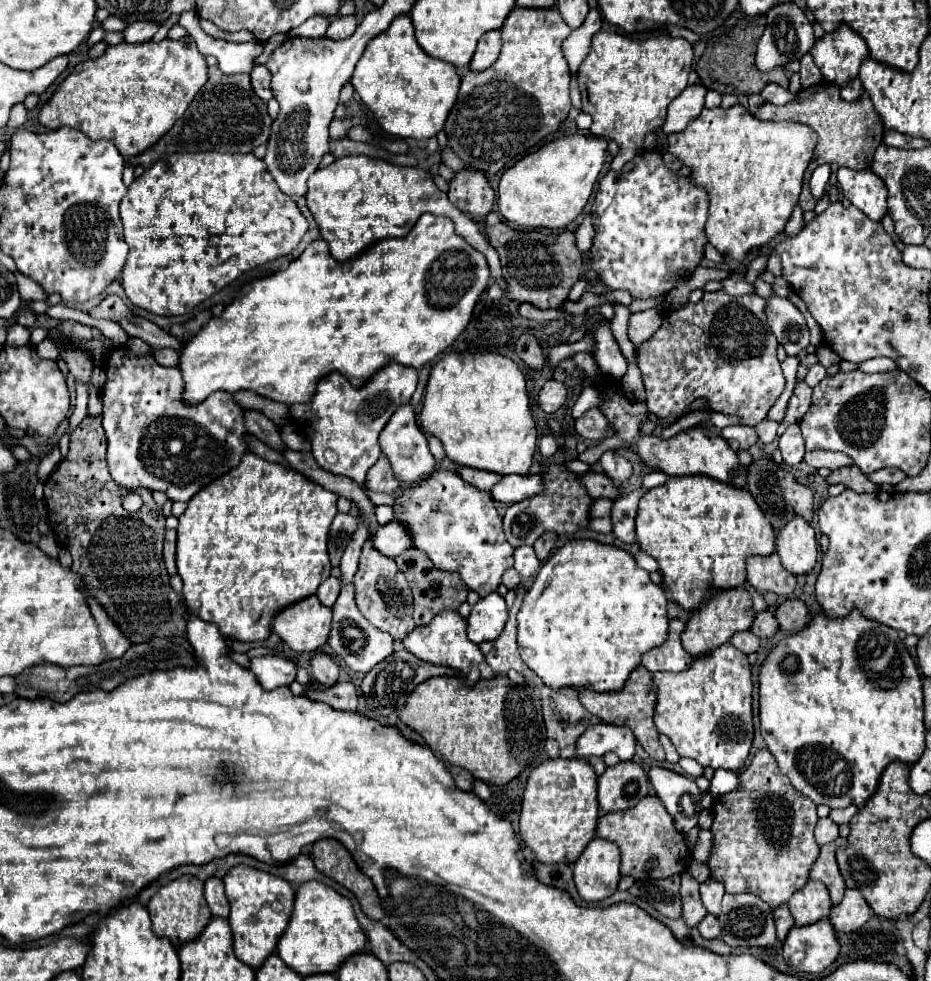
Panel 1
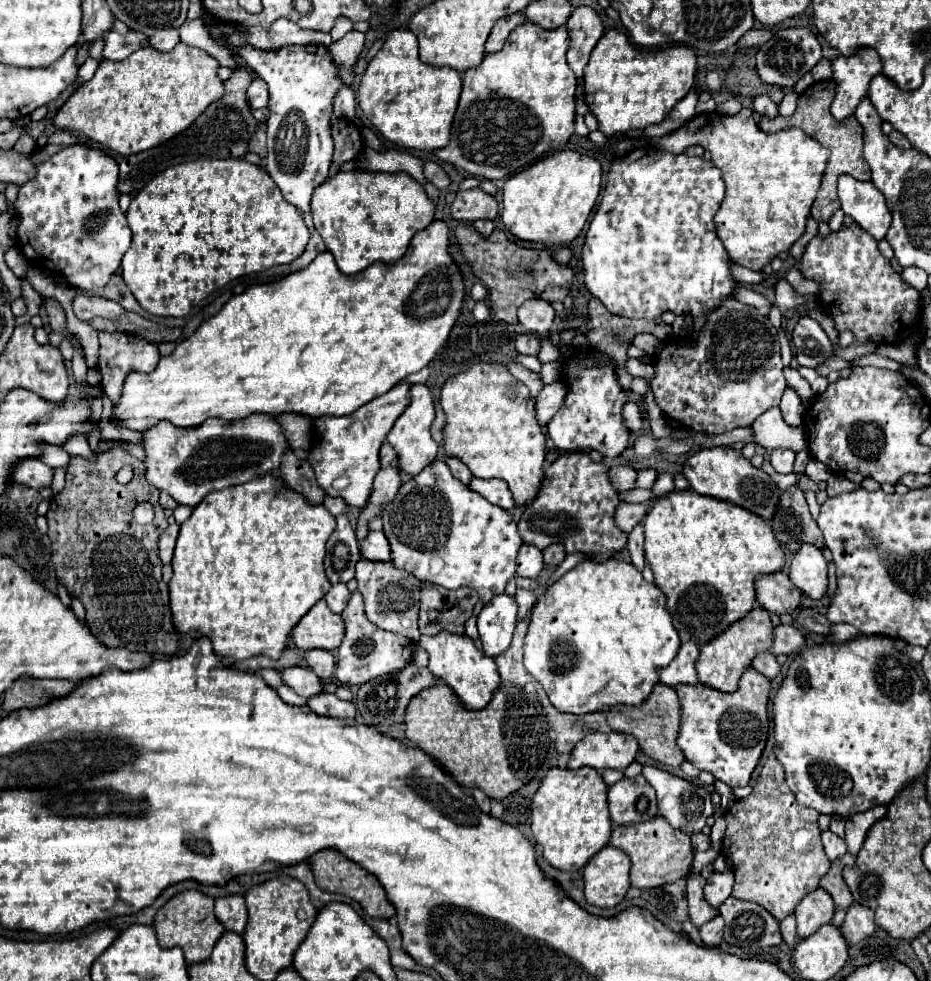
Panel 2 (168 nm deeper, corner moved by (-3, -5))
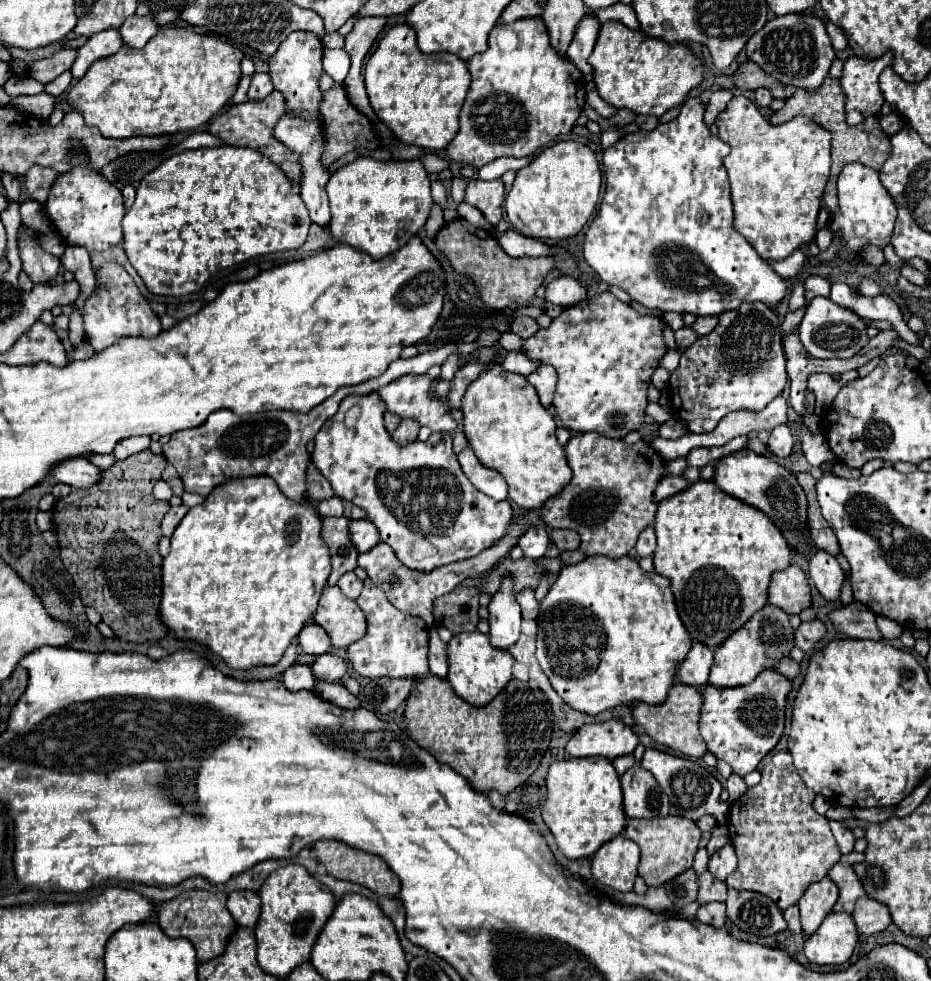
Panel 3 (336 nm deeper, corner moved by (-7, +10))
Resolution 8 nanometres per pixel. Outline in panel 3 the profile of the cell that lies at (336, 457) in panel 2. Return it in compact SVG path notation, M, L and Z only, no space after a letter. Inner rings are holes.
M376 391L366 395L348 395L340 403L338 413L330 417L314 437L316 445L312 451L312 463L330 481L334 493L340 499L362 507L368 513L366 517L378 527L382 541L388 543L394 549L396 557L410 569L430 571L440 565L470 559L502 541L512 525L516 511L510 501L496 501L480 493L468 481L460 469L456 455L452 453L450 433L432 433L424 443L418 441L406 447L398 447L384 429L384 411L386 405ZM352 405L360 405L360 417L354 429L346 429L344 415Z

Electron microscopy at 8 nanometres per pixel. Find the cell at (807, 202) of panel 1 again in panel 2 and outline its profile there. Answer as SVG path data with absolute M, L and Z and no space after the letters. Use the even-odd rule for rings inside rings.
M832 80L814 82L810 88L806 88L806 92L802 92L798 96L796 112L792 116L788 116L788 118L776 116L776 118L762 118L760 120L760 128L764 132L780 132L784 128L796 126L830 150L830 160L828 160L828 166L826 166L826 172L824 172L824 178L822 178L820 192L818 192L816 202L812 204L812 218L818 220L818 222L828 222L832 218L832 214L840 208L837 195L837 182L840 174L850 174L858 180L870 180L870 166L862 158L862 134L864 134L864 130L860 128L860 122L854 116L838 122L830 114L832 100L834 100L834 82Z

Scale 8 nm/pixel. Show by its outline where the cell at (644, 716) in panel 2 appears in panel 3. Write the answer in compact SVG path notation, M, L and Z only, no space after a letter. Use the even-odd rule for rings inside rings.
M674 683L670 687L668 699L660 705L648 705L648 703L634 703L632 705L632 719L634 725L642 727L654 741L660 745L666 745L670 749L676 749L688 757L700 757L706 751L706 745L698 733L698 717L700 717L700 705L702 705L702 693L698 687L688 687L684 683Z

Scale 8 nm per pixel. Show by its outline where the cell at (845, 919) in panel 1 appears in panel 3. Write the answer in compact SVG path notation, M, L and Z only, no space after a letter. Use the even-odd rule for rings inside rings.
M860 897L860 901L856 901L856 909L854 909L852 917L858 927L858 933L862 933L862 935L880 933L890 923L888 907L870 897Z

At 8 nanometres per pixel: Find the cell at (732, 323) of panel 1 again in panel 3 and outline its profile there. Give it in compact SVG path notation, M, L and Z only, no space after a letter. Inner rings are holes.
M740 305L736 311L720 313L718 325L710 335L698 337L694 345L690 345L680 359L678 369L670 373L670 395L672 395L672 413L686 421L692 433L708 433L712 431L722 417L740 409L764 409L774 397L784 391L788 383L786 373L786 357L782 349L782 329L774 309L768 305Z

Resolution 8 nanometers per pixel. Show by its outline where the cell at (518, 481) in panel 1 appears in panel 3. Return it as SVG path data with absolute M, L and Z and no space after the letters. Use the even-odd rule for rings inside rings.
M464 449L458 455L458 461L460 461L460 467L466 473L466 477L472 481L472 485L476 485L476 489L490 495L496 501L502 501L508 497L508 487L506 487L504 477L496 469L482 465L476 459L476 455L472 453L472 449Z

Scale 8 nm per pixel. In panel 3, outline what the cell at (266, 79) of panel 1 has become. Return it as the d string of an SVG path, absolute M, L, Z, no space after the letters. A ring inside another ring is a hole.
M254 73L252 75L252 85L248 89L248 99L262 99L268 93L272 93L272 81L268 73Z

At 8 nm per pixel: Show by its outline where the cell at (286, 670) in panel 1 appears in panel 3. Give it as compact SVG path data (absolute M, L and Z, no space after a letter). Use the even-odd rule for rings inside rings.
M326 653L326 655L320 655L314 659L314 663L310 665L314 677L318 681L328 681L328 683L336 683L344 677L346 669L348 669L348 663L344 657L336 657L332 653Z

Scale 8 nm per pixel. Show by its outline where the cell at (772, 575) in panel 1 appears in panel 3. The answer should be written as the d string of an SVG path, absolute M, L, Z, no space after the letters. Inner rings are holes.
M798 565L772 573L768 585L768 603L784 609L786 613L800 613L812 605L808 579Z

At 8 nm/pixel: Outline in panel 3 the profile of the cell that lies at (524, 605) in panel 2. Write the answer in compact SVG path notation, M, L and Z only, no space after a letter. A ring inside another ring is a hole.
M522 589L516 595L520 607L522 607L522 619L536 619L538 615L538 601L534 597L534 589Z

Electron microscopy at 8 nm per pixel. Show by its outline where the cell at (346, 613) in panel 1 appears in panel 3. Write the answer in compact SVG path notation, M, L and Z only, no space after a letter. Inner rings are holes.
M366 579L364 589L358 597L358 605L366 615L366 635L348 645L346 655L350 667L364 677L424 677L428 675L428 627L420 617L412 617L394 609L384 597L382 589Z

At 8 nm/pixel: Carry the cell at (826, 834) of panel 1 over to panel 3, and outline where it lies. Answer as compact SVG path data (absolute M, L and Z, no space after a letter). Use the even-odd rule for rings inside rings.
M830 821L830 827L832 827L834 839L836 839L840 851L842 851L842 853L850 853L850 851L854 849L854 841L856 841L856 837L852 835L852 831L846 829L846 827L844 827L842 823L838 823L838 821Z

